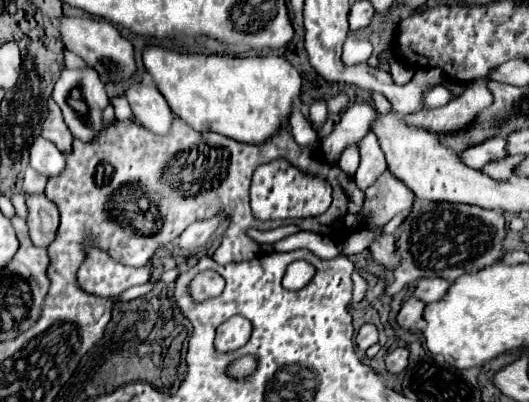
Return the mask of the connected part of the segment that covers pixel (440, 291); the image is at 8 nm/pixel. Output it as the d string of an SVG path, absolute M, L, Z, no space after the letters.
M420 279L414 289L414 295L424 303L432 303L440 301L448 293L448 287L450 283L444 279Z

